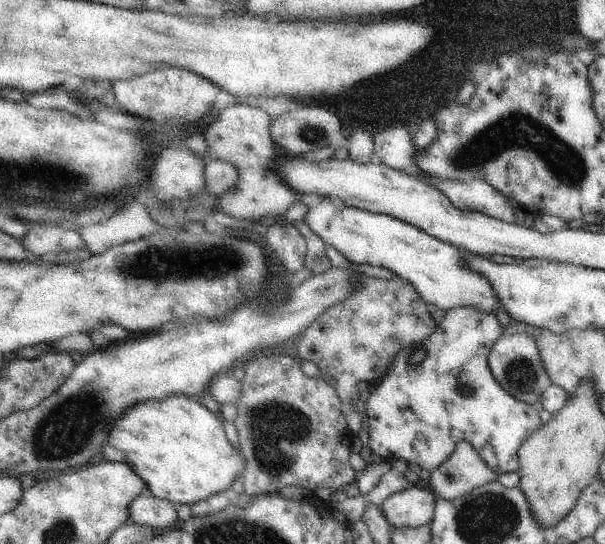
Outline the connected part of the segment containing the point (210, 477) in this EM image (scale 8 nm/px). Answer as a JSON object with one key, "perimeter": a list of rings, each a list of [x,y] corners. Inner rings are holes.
{"perimeter":[[[175,394],[165,400],[145,400],[134,406],[113,426],[101,448],[101,455],[107,462],[127,464],[145,482],[146,490],[155,498],[170,500],[177,506],[195,504],[230,488],[235,478],[244,471],[245,457],[227,439],[220,412],[210,412],[199,399]]]}

